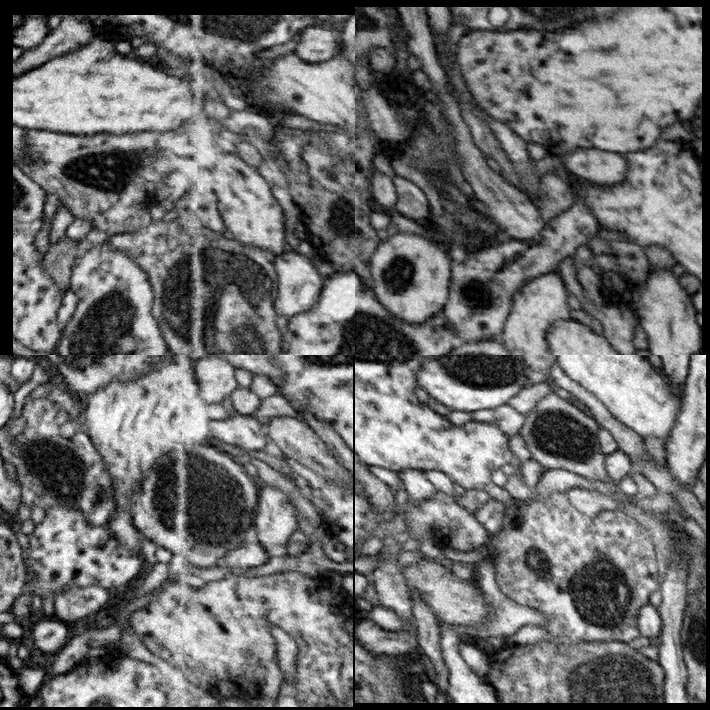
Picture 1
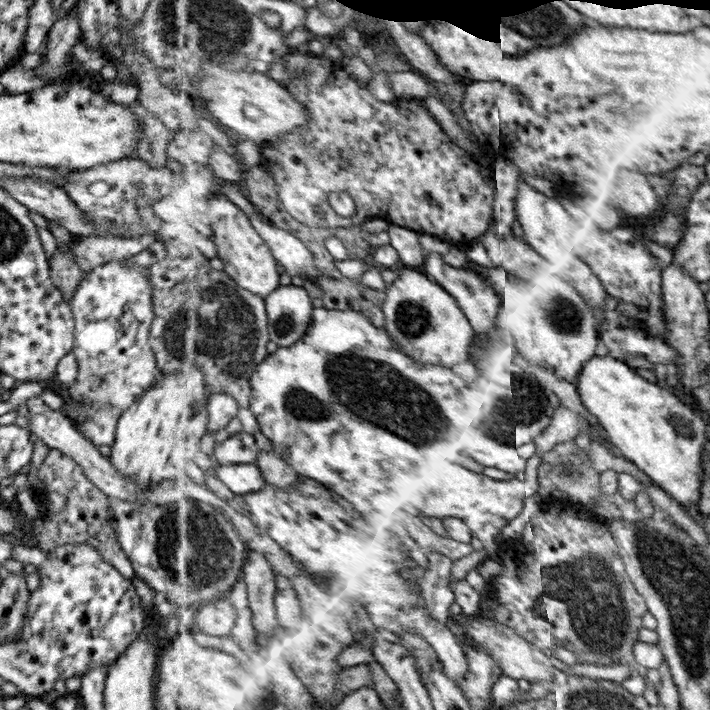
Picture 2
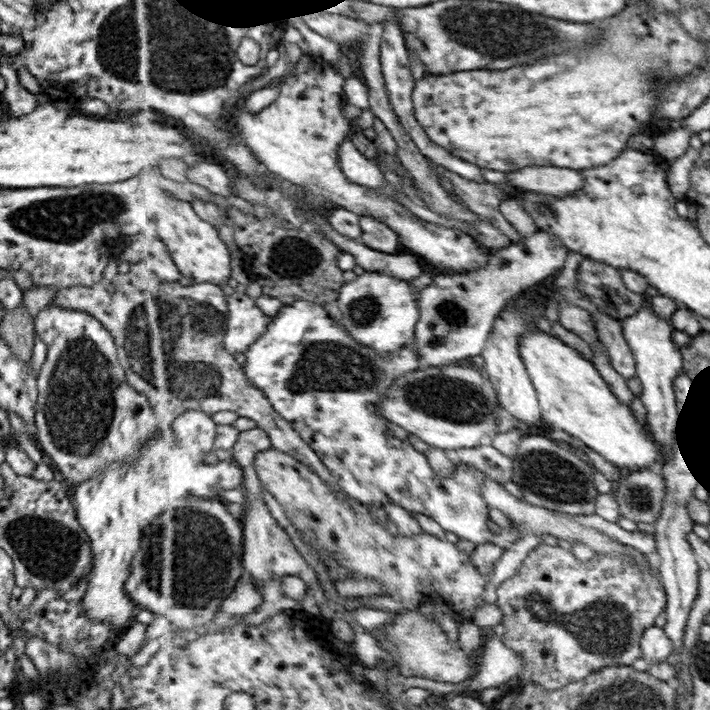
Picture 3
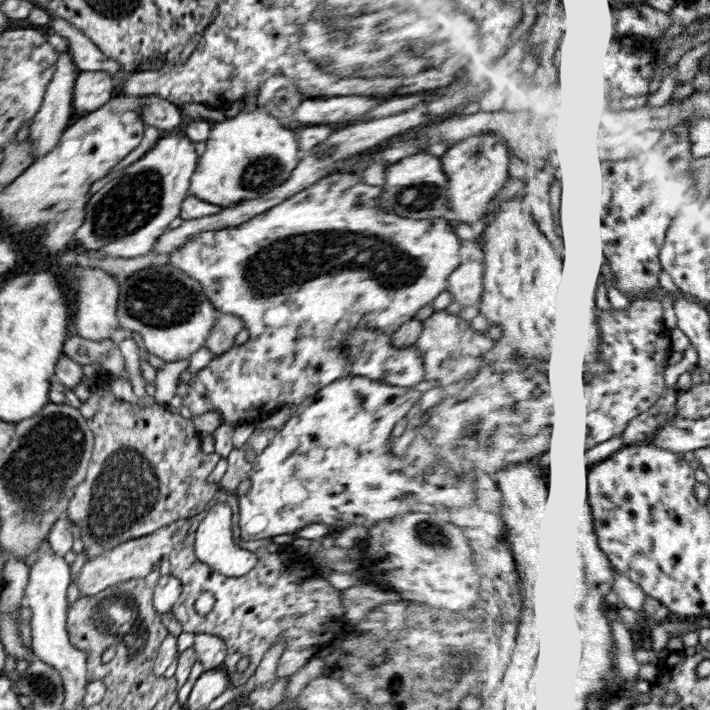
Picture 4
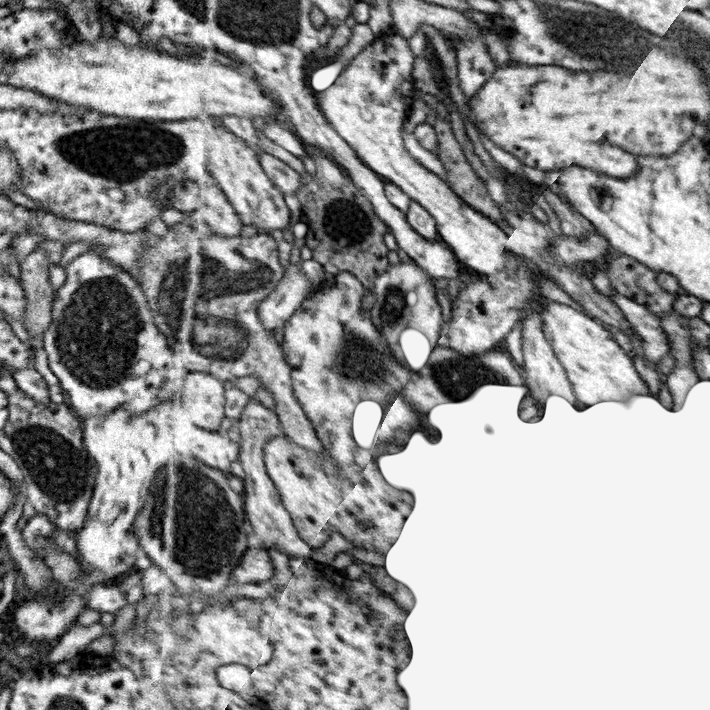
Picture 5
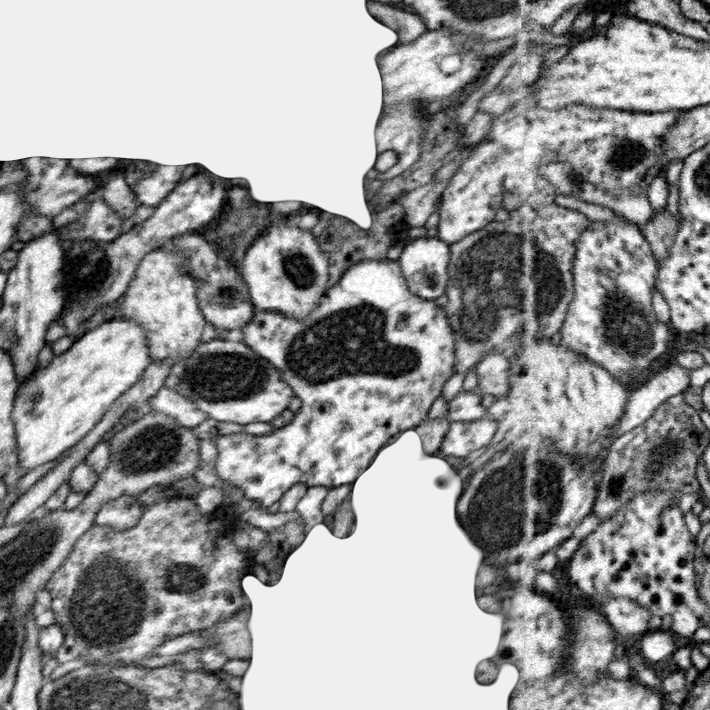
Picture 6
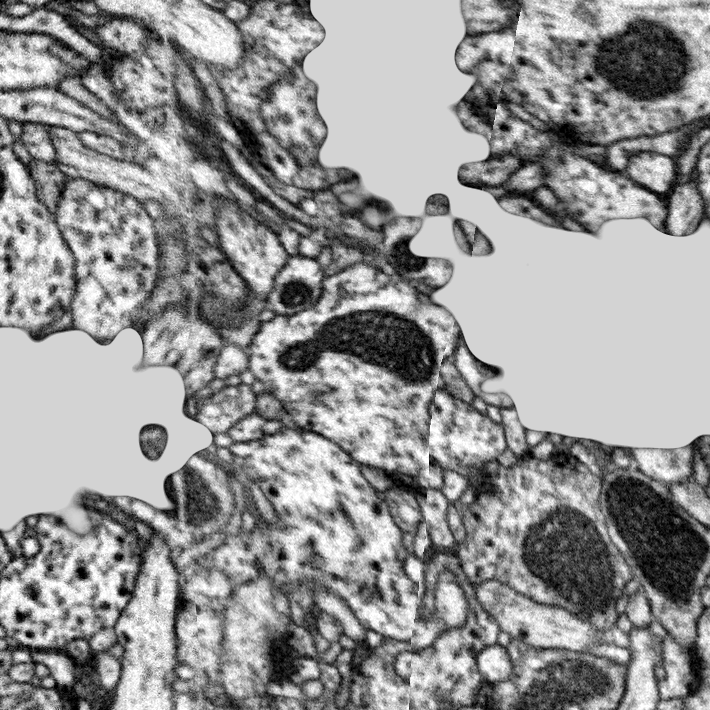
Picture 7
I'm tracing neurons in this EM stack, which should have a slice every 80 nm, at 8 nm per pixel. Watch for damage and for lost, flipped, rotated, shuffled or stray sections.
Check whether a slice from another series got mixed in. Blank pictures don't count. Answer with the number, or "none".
none

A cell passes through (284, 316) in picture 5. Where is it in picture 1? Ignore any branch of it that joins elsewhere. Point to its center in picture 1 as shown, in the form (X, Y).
(299, 287)

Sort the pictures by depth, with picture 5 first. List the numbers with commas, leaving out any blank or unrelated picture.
5, 3, 1, 6, 2, 7, 4

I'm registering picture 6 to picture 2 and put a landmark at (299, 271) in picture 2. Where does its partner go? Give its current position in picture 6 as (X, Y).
(412, 219)

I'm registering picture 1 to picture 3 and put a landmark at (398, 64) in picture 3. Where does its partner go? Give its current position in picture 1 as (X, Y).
(445, 16)

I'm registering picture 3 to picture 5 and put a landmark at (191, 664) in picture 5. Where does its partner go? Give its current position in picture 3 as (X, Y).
(198, 699)

